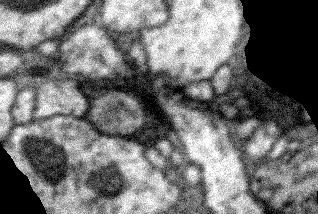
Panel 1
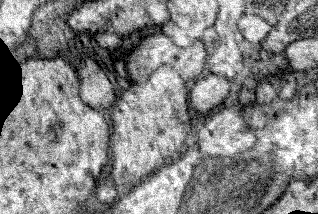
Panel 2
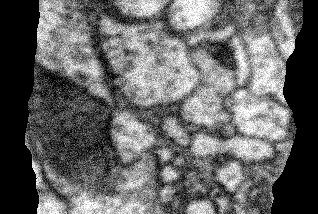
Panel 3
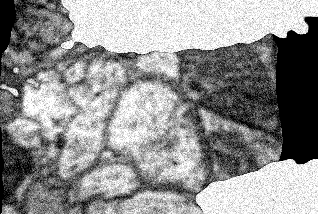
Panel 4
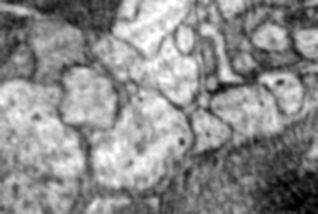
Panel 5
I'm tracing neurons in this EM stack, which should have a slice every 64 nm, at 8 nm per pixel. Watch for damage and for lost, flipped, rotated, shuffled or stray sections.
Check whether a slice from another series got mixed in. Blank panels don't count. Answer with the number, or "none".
1

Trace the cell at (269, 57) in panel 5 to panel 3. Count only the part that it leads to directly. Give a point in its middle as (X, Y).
(193, 188)

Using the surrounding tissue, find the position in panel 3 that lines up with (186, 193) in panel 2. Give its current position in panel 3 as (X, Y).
(72, 89)

